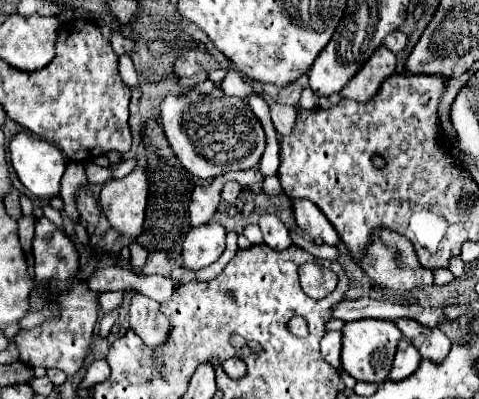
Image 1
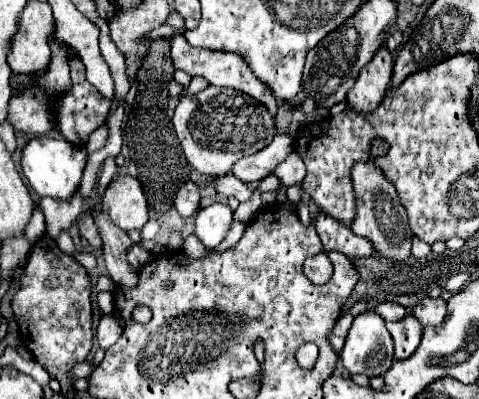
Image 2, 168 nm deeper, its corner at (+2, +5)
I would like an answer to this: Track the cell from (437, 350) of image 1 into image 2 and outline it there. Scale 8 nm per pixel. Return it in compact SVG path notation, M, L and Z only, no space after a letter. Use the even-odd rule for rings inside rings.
M426 296L424 300L420 300L416 306L414 306L414 310L412 310L416 316L418 316L418 320L424 324L424 326L428 326L428 324L432 324L432 326L436 326L436 324L440 324L442 320L444 320L444 316L446 316L446 302L444 302L444 298L430 298L430 296Z

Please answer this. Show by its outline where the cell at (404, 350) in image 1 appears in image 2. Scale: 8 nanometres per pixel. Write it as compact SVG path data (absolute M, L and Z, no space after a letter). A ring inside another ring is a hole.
M408 314L400 322L388 322L388 332L394 338L396 358L404 360L406 356L414 354L414 348L418 348L418 340L422 338L422 324L416 316Z

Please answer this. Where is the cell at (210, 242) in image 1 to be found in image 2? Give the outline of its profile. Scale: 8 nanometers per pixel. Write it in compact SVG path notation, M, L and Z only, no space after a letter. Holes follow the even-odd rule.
M214 202L208 208L200 210L200 214L196 218L194 232L202 240L204 248L212 250L224 240L224 236L230 230L232 216L234 216L234 210L222 202Z

